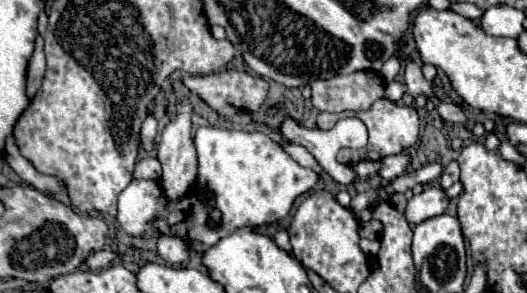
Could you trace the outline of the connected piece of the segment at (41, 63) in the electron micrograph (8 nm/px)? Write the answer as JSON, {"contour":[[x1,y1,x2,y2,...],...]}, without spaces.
{"contour":[[37,35,35,39,35,51,29,59,29,69,27,69,27,95,33,97,37,89,41,87,45,75,45,53,43,53,43,37]]}

